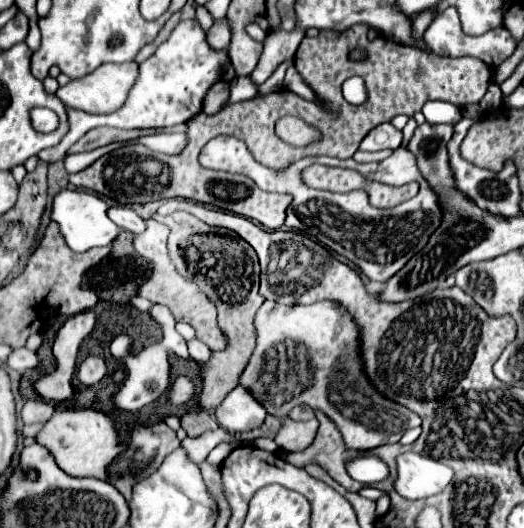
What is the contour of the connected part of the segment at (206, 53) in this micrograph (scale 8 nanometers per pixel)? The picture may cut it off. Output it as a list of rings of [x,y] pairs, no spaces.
[[[197,20],[179,22],[177,28],[171,32],[171,36],[155,50],[155,54],[139,64],[137,82],[131,88],[129,100],[123,104],[121,110],[111,112],[111,114],[103,114],[103,116],[93,116],[93,114],[87,114],[81,110],[67,108],[69,124],[71,124],[67,136],[61,140],[59,146],[39,152],[39,160],[47,162],[47,164],[63,160],[67,150],[81,136],[85,136],[89,130],[99,128],[99,126],[133,130],[133,128],[169,128],[169,126],[177,126],[181,122],[187,122],[197,112],[201,112],[203,98],[205,98],[207,90],[215,82],[219,82],[225,64],[229,64],[227,52],[225,50],[217,52],[217,50],[209,48],[209,44],[205,40],[205,32],[197,24]]]

